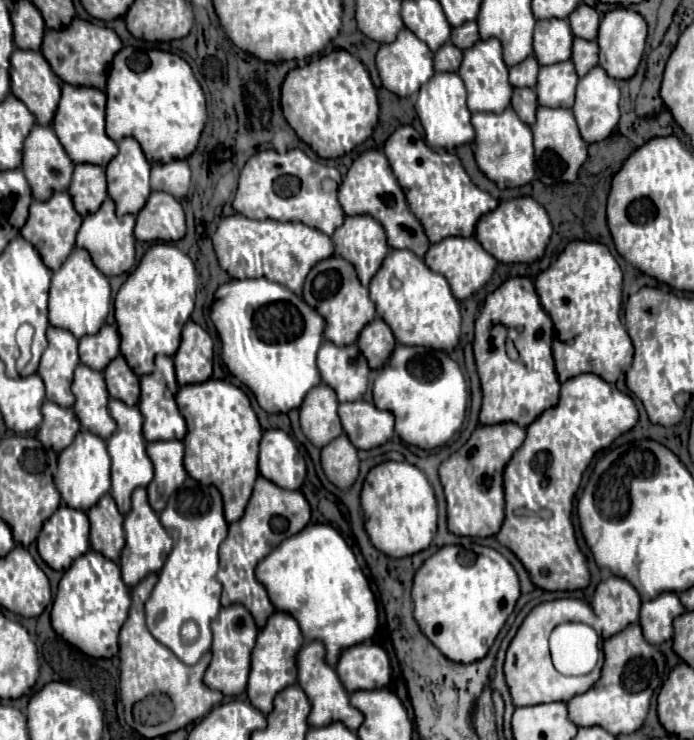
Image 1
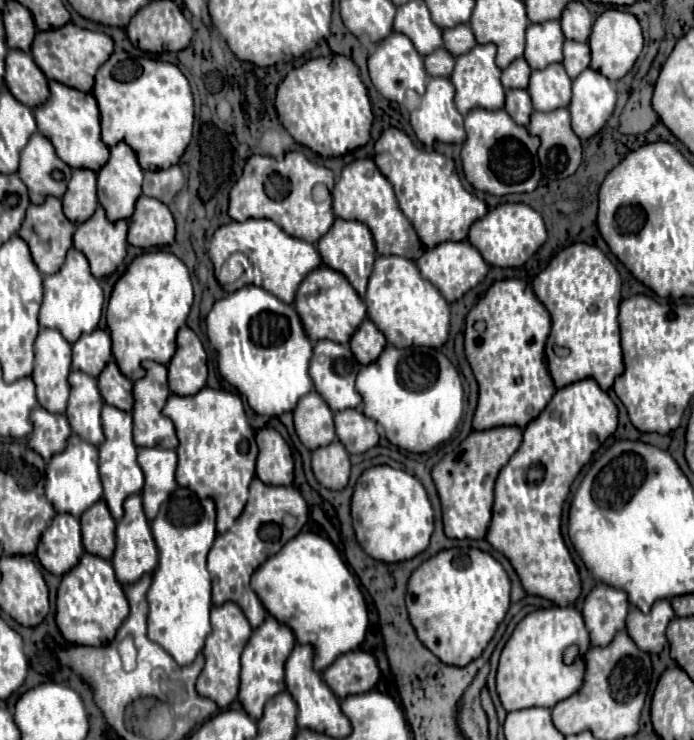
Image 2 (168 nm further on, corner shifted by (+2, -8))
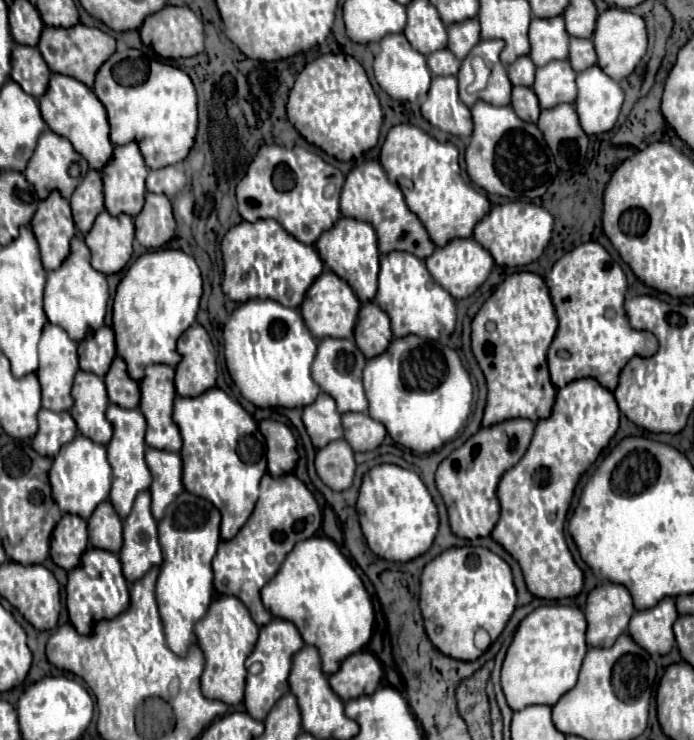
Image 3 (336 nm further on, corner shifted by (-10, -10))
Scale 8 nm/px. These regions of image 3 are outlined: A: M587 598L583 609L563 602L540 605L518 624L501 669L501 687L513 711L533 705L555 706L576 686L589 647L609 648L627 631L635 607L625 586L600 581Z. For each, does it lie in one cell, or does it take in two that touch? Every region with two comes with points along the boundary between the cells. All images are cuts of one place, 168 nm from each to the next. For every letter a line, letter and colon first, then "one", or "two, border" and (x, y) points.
A: two, border (583, 609), (582, 613), (586, 622), (584, 639), (589, 646)

